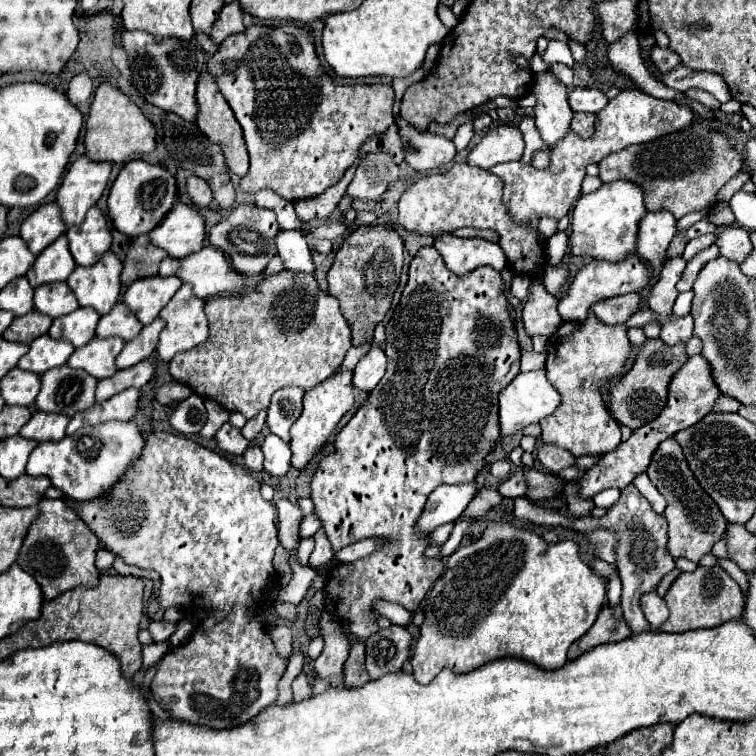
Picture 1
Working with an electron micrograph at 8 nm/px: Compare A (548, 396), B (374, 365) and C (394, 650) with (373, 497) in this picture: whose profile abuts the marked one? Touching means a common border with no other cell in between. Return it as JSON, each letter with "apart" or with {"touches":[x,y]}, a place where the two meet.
{"A":{"touches":[498,404]},"B":{"touches":[384,371]},"C":{"touches":[371,634]}}

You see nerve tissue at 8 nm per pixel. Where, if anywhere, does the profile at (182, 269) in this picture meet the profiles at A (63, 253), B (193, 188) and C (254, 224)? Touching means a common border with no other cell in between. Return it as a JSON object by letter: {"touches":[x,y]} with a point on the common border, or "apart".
{"A":"apart","B":"apart","C":{"touches":[226,257]}}

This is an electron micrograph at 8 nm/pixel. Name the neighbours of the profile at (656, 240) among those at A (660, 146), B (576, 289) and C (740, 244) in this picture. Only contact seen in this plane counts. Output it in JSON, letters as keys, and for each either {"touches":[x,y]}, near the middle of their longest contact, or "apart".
{"A":{"touches":[666,210]},"B":{"touches":[642,259]},"C":"apart"}

